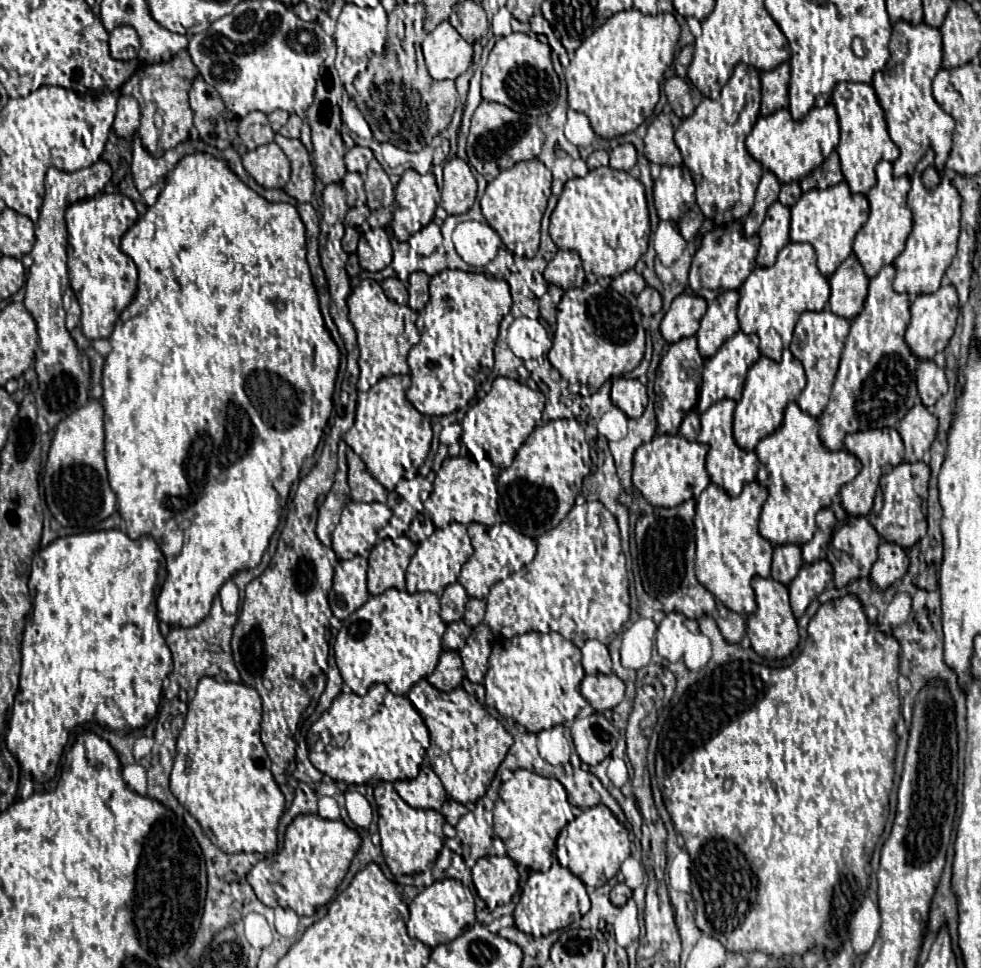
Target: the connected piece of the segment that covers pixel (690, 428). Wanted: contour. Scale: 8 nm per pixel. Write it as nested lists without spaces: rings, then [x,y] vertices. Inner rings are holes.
[[[689,412],[689,414],[683,418],[679,432],[681,432],[687,440],[697,440],[699,430],[701,430],[701,424],[699,424],[699,414],[697,414],[697,412]]]

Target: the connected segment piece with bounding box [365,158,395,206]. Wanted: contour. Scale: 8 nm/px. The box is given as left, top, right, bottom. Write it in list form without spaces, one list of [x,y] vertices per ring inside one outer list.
[[[373,158],[369,162],[369,170],[367,170],[367,178],[365,178],[365,190],[369,194],[369,200],[373,198],[373,190],[383,190],[383,202],[377,204],[377,206],[389,206],[393,200],[395,200],[395,194],[393,194],[393,184],[389,180],[389,176],[385,174],[385,170],[381,168],[381,164]]]

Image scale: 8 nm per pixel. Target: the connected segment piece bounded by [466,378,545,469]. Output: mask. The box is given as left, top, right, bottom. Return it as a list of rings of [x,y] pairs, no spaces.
[[[497,378],[491,386],[491,392],[477,404],[477,434],[468,434],[467,448],[475,452],[478,445],[487,452],[493,464],[504,469],[511,466],[517,450],[523,446],[533,428],[537,427],[537,421],[542,421],[539,416],[543,413],[543,404],[545,396],[539,390],[531,390],[529,386],[511,378]]]

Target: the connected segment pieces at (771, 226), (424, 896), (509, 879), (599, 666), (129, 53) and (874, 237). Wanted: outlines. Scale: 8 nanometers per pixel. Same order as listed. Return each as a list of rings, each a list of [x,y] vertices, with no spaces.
[[[775,202],[769,206],[767,216],[759,228],[759,254],[757,254],[757,266],[769,268],[775,264],[779,250],[789,244],[789,208],[781,202]]]
[[[451,878],[439,880],[425,888],[421,894],[417,894],[409,904],[409,912],[411,912],[411,918],[407,922],[409,936],[423,942],[429,948],[451,942],[453,938],[461,936],[469,926],[475,924],[475,900],[472,893],[459,880]]]
[[[509,856],[479,858],[471,873],[479,898],[491,910],[511,902],[513,894],[519,890],[519,872]]]
[[[587,640],[581,652],[585,674],[611,674],[611,656],[605,644],[599,640]]]
[[[119,26],[109,34],[109,52],[115,60],[133,60],[139,52],[139,38],[131,26]]]
[[[885,160],[877,164],[877,184],[867,194],[867,200],[871,204],[869,220],[865,226],[857,232],[853,240],[853,252],[859,258],[859,264],[863,266],[865,274],[869,278],[877,276],[879,270],[885,264],[891,264],[901,250],[905,250],[905,242],[911,234],[911,210],[907,206],[907,192],[909,192],[909,178],[893,178],[893,166]]]

